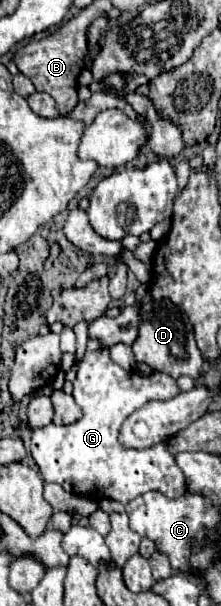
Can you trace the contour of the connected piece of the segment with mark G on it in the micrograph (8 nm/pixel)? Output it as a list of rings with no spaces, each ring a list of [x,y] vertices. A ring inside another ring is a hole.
[[[89,340],[83,362],[73,380],[73,398],[83,410],[83,418],[69,426],[45,426],[33,430],[31,456],[41,470],[45,482],[57,482],[67,492],[87,498],[111,498],[121,504],[131,502],[149,490],[159,490],[171,498],[183,494],[183,472],[169,452],[169,438],[149,448],[127,448],[119,442],[119,428],[141,406],[151,400],[165,402],[181,390],[177,380],[153,372],[143,376],[139,370],[125,370],[109,356],[109,348],[101,340]]]

